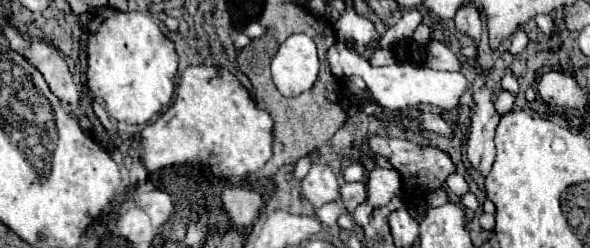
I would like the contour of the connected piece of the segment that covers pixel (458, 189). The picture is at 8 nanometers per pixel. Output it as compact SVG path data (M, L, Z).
M453 173L449 179L447 179L447 187L449 187L449 191L453 191L455 195L465 195L465 193L469 193L469 183L461 177L461 175L457 175L457 173Z

